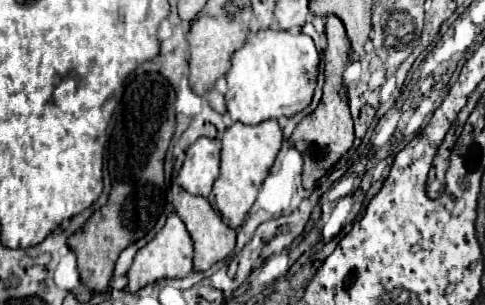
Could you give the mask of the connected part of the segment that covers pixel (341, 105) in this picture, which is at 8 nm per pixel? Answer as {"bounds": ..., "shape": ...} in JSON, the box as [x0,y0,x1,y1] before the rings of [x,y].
{"bounds":[290,16,354,190],"shape":[[[328,16],[326,18],[326,50],[324,50],[324,94],[322,94],[322,102],[320,106],[308,114],[292,132],[290,136],[290,146],[294,146],[302,158],[304,158],[304,172],[302,172],[302,180],[304,180],[304,188],[312,190],[316,180],[320,176],[326,174],[326,170],[330,170],[344,152],[350,150],[352,142],[354,142],[354,126],[352,126],[352,118],[350,118],[350,110],[348,110],[348,98],[342,90],[342,72],[348,64],[348,52],[350,52],[350,42],[346,38],[344,32],[344,24],[340,22],[338,16]]]}

